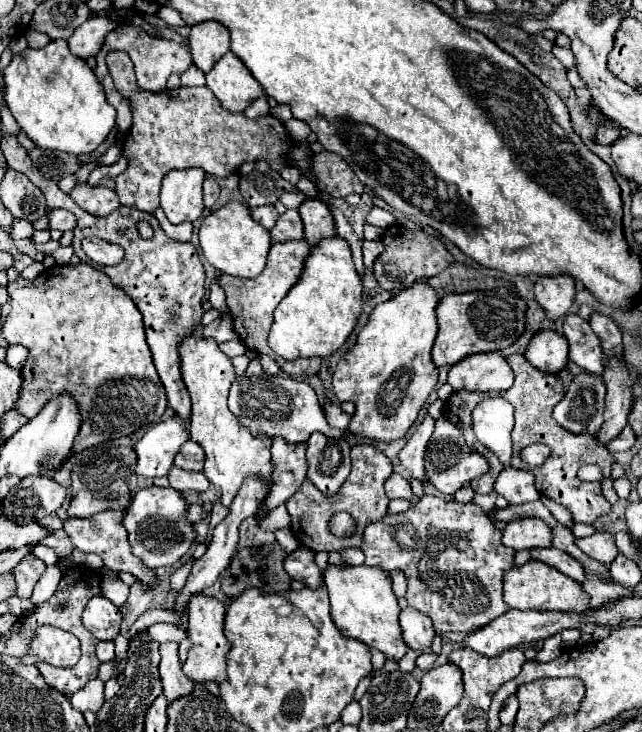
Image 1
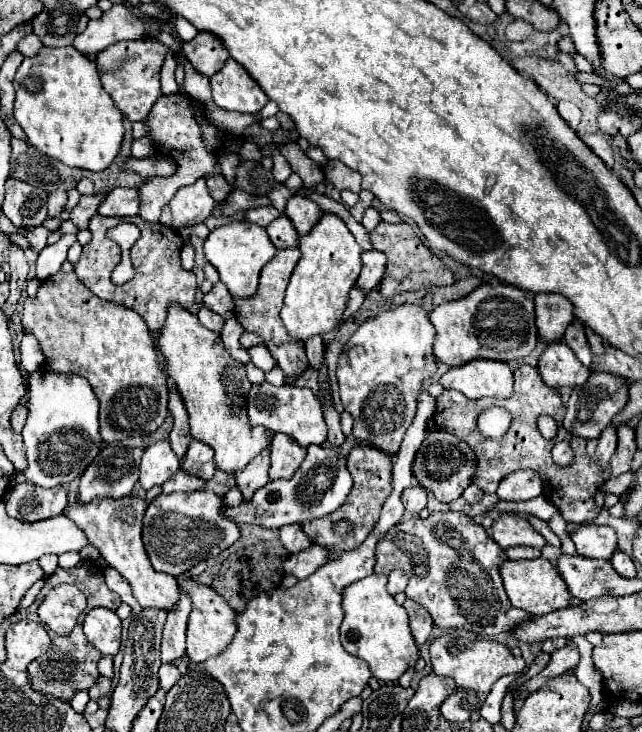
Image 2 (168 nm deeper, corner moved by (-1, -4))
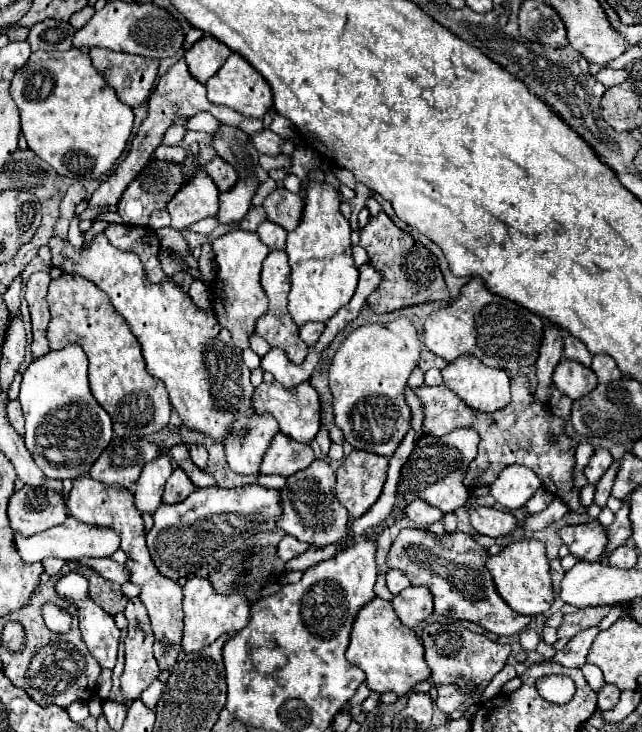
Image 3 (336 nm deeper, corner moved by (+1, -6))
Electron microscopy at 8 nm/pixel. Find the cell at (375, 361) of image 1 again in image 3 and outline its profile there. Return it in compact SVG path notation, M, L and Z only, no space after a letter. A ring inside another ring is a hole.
M399 317L387 325L365 325L355 329L337 349L329 365L329 389L333 395L333 419L345 435L345 441L355 449L371 451L383 457L391 457L397 449L397 443L405 437L405 431L411 427L411 409L405 403L403 389L411 371L415 369L421 353L421 341L417 329L405 317Z

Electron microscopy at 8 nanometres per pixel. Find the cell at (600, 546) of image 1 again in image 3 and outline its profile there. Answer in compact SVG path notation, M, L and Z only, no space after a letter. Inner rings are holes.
M599 521L565 525L559 529L559 537L579 561L599 561L607 547L607 531Z

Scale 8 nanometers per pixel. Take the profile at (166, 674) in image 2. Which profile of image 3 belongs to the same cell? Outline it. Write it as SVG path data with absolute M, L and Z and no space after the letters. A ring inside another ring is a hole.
M153 681L143 693L141 693L141 701L145 703L145 707L149 709L155 709L159 697L161 697L161 691L163 691L163 683L161 681Z

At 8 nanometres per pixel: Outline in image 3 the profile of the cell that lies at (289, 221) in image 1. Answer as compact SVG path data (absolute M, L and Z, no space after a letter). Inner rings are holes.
M263 221L261 227L257 229L257 235L259 235L259 239L261 239L269 249L283 249L283 247L285 247L287 231L285 231L283 227L277 227L275 223Z

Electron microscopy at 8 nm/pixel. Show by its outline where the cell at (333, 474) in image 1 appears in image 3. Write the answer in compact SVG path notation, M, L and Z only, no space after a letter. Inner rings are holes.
M313 461L307 469L291 475L287 485L281 489L281 507L283 515L279 527L299 541L325 547L339 545L339 541L343 543L347 537L349 513L335 497L335 473L327 461Z

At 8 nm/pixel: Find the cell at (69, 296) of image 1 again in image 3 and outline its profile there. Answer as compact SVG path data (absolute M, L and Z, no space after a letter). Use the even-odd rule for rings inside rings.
M61 275L49 283L47 293L51 323L47 339L51 349L65 347L69 343L81 343L89 357L89 383L91 391L101 407L113 419L113 431L117 435L141 435L161 431L169 423L171 403L165 385L147 373L141 345L131 333L127 321L111 305L109 297L83 277Z

